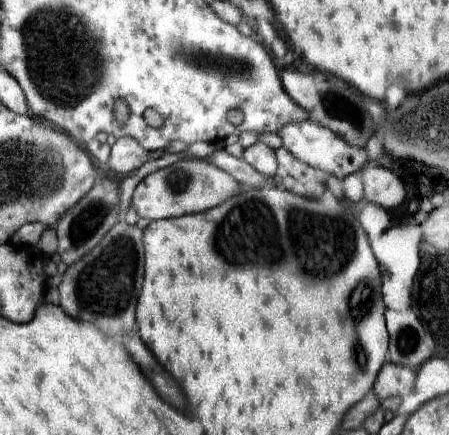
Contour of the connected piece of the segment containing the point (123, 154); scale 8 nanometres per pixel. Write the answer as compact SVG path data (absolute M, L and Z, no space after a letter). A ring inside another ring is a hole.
M122 137L112 145L107 166L118 174L128 174L150 161L150 156L152 154L146 152L134 138Z

